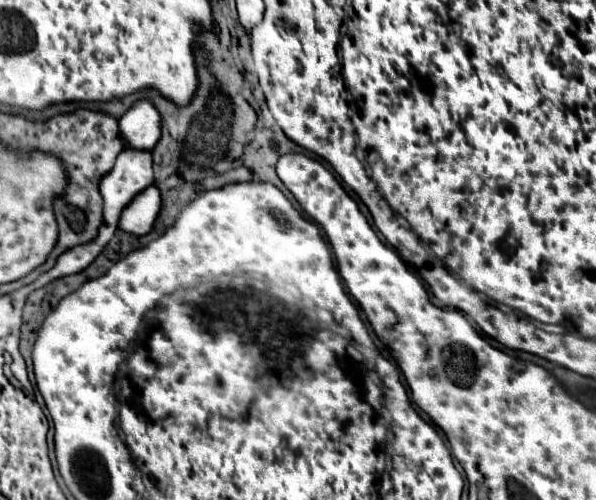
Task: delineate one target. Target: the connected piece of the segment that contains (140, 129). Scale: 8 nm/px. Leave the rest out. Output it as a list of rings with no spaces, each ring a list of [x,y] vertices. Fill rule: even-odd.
[[[148,100],[136,102],[120,120],[120,140],[132,150],[152,150],[160,138],[160,118]]]

